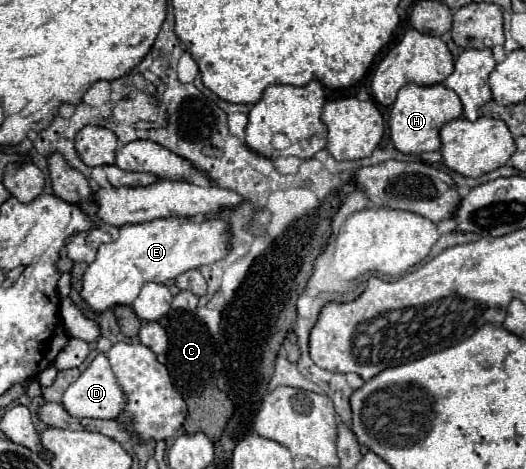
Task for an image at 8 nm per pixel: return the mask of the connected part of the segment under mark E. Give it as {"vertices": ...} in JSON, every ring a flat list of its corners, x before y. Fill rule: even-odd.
{"vertices":[[168,217,124,225,116,241,98,247,96,259,84,271,80,297,94,313,104,313,116,305,132,305,144,283,168,283,190,269,198,269,222,259,228,253,228,239,228,223,222,219,182,223,176,217]]}

